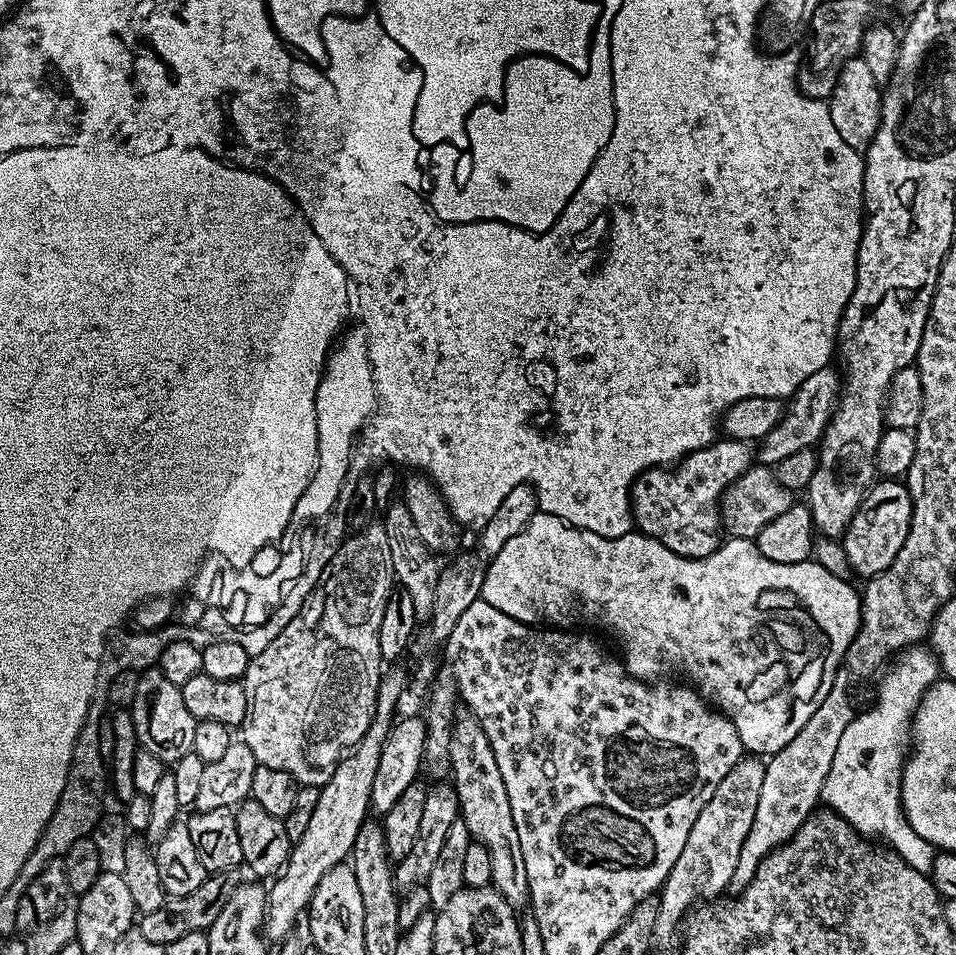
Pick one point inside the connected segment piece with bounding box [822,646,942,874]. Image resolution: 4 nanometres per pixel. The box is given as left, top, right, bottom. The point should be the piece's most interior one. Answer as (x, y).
(865, 781)

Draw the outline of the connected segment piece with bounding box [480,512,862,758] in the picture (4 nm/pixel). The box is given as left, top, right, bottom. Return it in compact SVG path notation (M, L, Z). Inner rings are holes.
M540 512L487 563L480 595L486 602L490 602L490 606L494 606L494 610L502 610L502 614L533 626L543 625L544 616L568 616L571 612L576 616L608 616L610 623L606 628L620 639L620 648L624 651L622 663L628 669L629 676L641 682L659 681L663 677L660 675L664 672L664 664L672 672L681 672L688 679L685 681L690 682L701 698L723 712L730 722L734 722L745 753L756 758L771 758L778 750L782 750L782 746L792 741L794 734L798 734L798 730L802 730L806 722L810 722L814 710L818 710L818 706L822 706L823 700L826 699L826 694L830 694L830 686L834 686L836 681L836 671L839 670L846 650L852 645L860 629L862 596L857 589L855 592L851 588L853 585L849 581L834 578L830 570L826 570L811 558L793 564L770 562L770 558L763 556L755 542L750 540L725 539L720 547L706 558L691 560L674 554L674 550L662 546L662 542L636 530L611 540L599 532L574 528L556 516Z

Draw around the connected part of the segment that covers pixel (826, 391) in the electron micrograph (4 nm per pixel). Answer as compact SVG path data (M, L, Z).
M829 366L822 370L817 370L815 374L810 374L802 386L792 393L786 404L786 411L778 426L766 434L766 438L759 445L758 460L761 464L775 466L782 462L782 458L790 458L790 454L798 454L798 450L816 448L820 439L824 437L826 426L832 420L832 415L836 409L836 403L840 400L842 391L842 376L839 371L835 372L835 367Z

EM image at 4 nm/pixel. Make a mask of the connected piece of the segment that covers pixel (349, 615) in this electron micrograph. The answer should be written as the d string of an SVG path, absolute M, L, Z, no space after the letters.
M373 522L344 540L334 556L330 558L325 569L320 572L318 582L312 587L310 595L304 599L300 613L284 627L282 634L278 634L278 638L274 638L274 642L270 642L270 646L266 646L266 650L262 650L249 659L248 669L242 681L246 690L246 718L242 725L242 733L244 732L242 742L246 746L250 746L250 754L254 754L259 767L290 774L296 779L297 785L321 789L326 782L330 782L336 765L364 737L376 713L378 686L382 675L382 659L378 642L379 626L382 623L382 614L386 611L387 599L390 598L393 589L394 577L392 575L392 559L390 558L390 542L386 542L386 530L383 523Z

